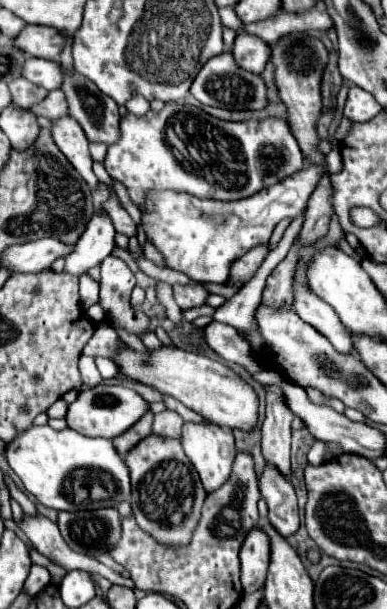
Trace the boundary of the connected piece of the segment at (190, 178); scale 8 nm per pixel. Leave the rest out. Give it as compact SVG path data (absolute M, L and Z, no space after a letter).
M165 104L161 112L149 110L141 118L127 112L121 118L119 130L119 140L107 148L105 170L111 178L127 186L129 196L137 208L143 206L147 190L183 190L199 198L239 200L303 168L303 154L299 150L295 136L291 134L289 126L277 118L261 122L223 122L191 104Z

